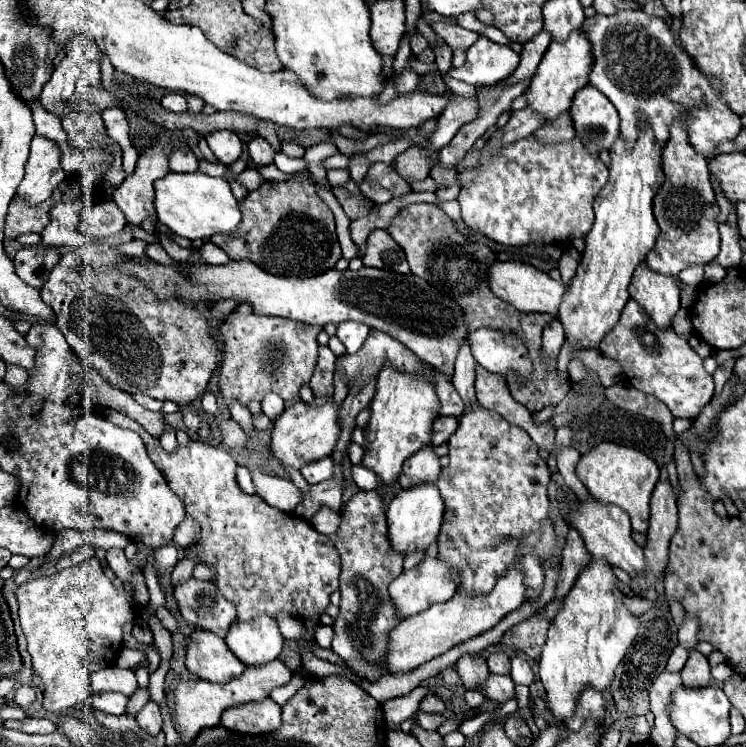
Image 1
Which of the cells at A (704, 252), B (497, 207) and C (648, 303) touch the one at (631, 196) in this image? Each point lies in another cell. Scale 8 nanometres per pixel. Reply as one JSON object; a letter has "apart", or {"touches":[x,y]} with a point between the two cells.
{"A":{"touches":[652,205]},"B":{"touches":[593,201]},"C":{"touches":[631,280]}}

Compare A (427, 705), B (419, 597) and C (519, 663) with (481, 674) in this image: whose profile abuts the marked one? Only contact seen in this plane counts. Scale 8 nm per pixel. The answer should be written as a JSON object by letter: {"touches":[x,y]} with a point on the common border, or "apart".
{"A":"apart","B":"apart","C":"apart"}

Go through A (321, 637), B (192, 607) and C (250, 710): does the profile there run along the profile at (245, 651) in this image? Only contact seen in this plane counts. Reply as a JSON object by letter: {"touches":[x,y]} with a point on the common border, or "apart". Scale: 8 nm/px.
{"A":"apart","B":{"touches":[229,629]},"C":"apart"}

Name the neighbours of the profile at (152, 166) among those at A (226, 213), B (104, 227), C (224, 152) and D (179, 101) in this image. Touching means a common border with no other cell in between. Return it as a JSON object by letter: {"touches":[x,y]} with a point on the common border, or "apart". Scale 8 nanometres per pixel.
{"A":{"touches":[154,191]},"B":{"touches":[119,209]},"C":"apart","D":"apart"}

